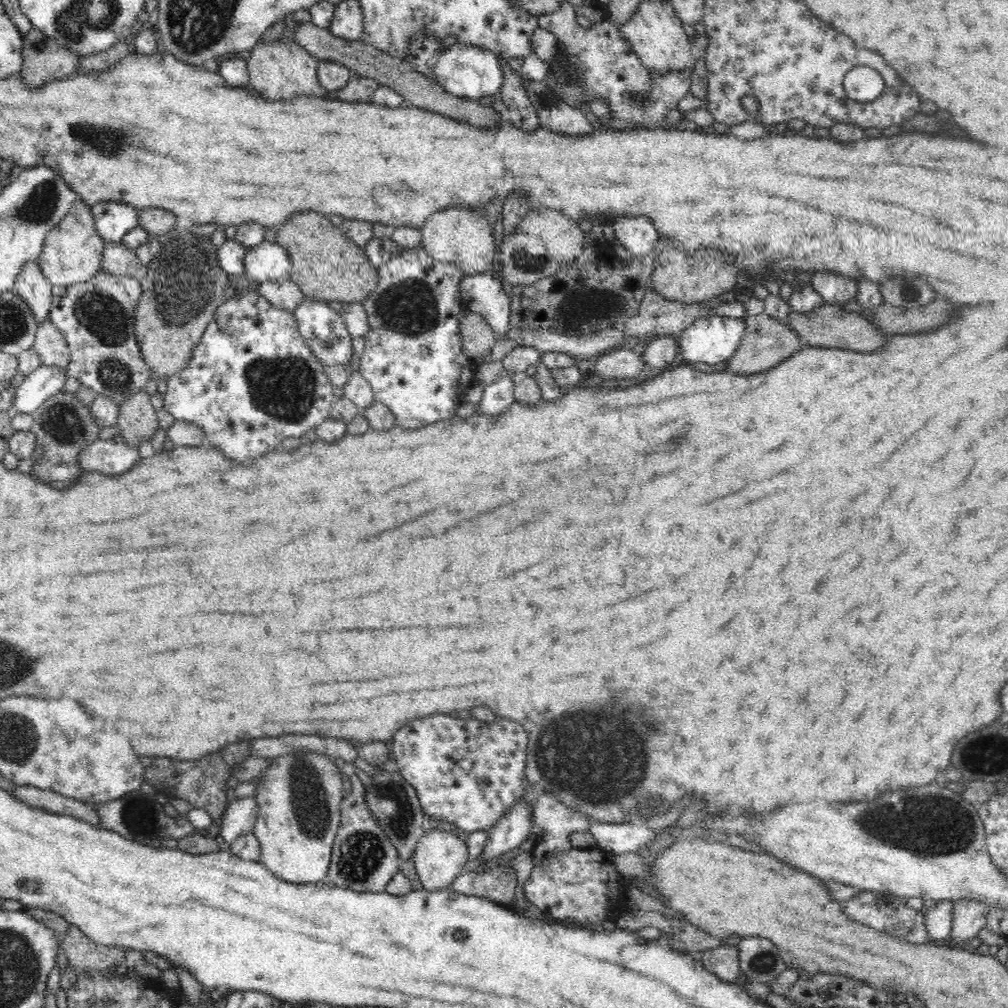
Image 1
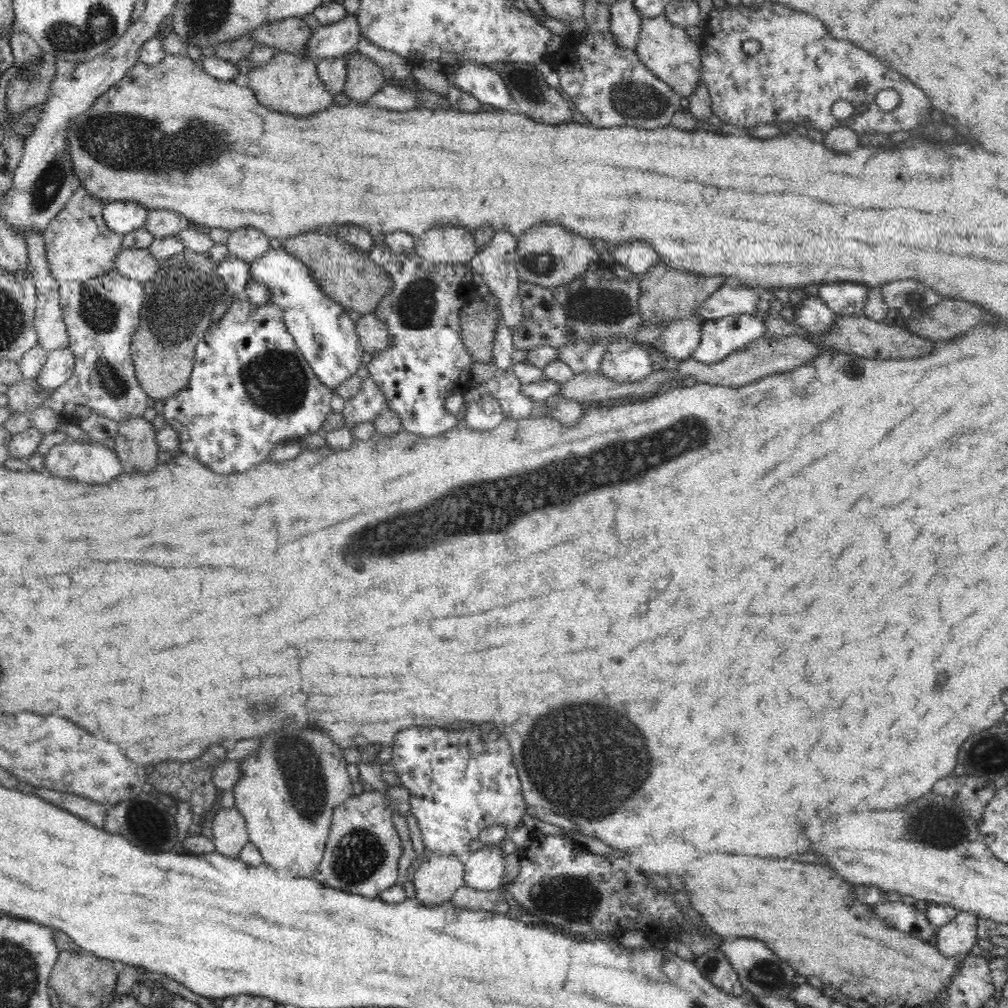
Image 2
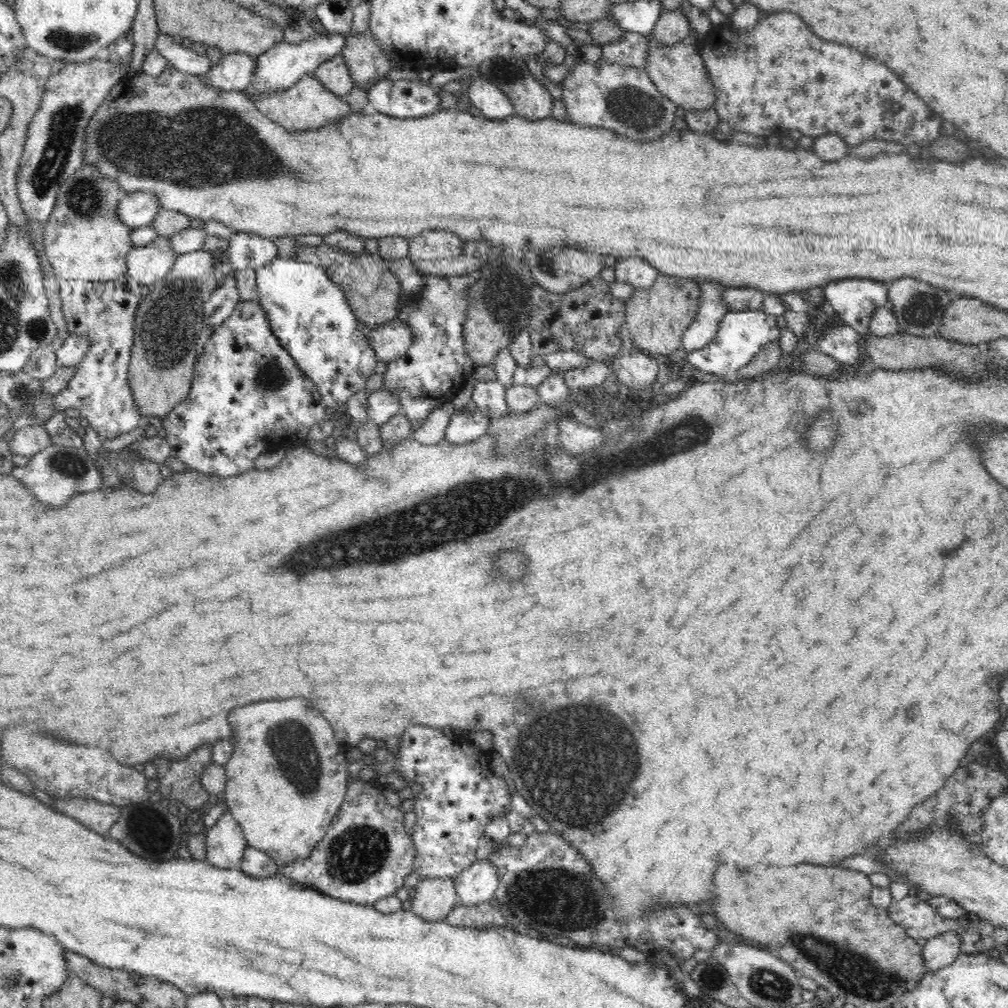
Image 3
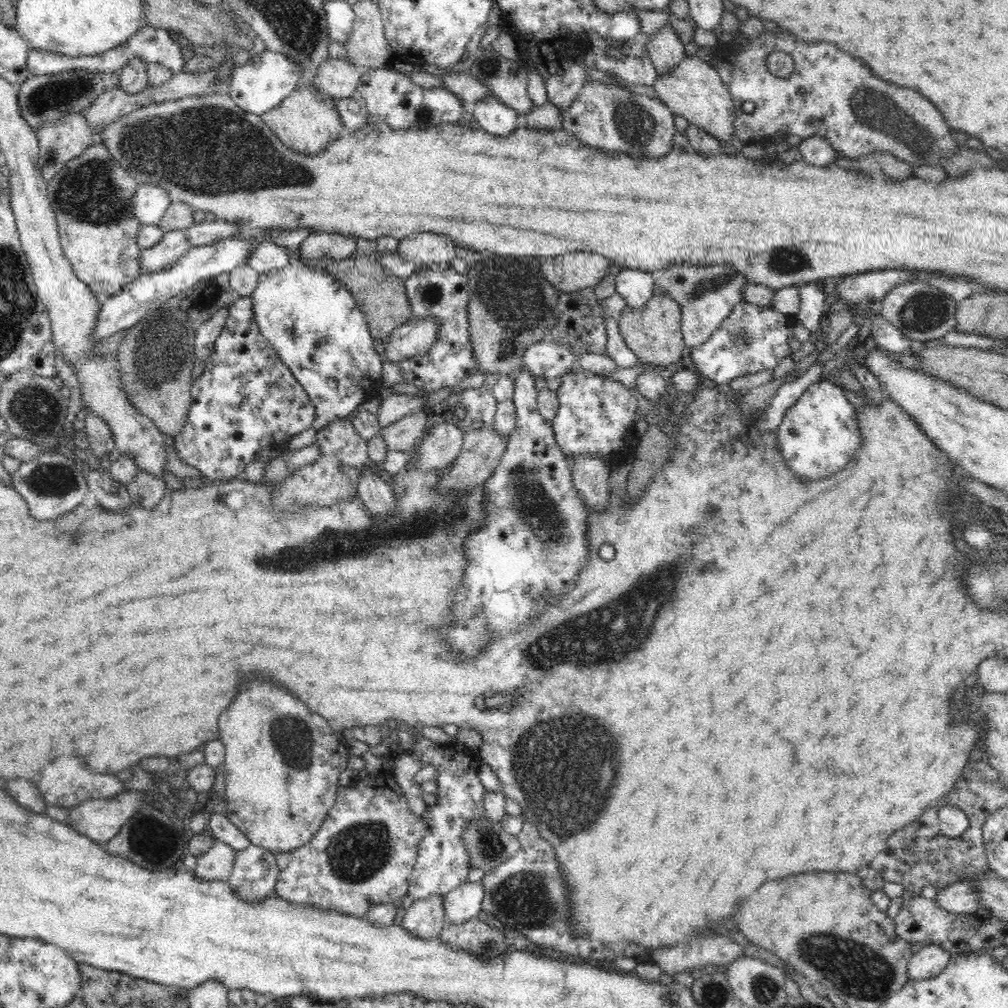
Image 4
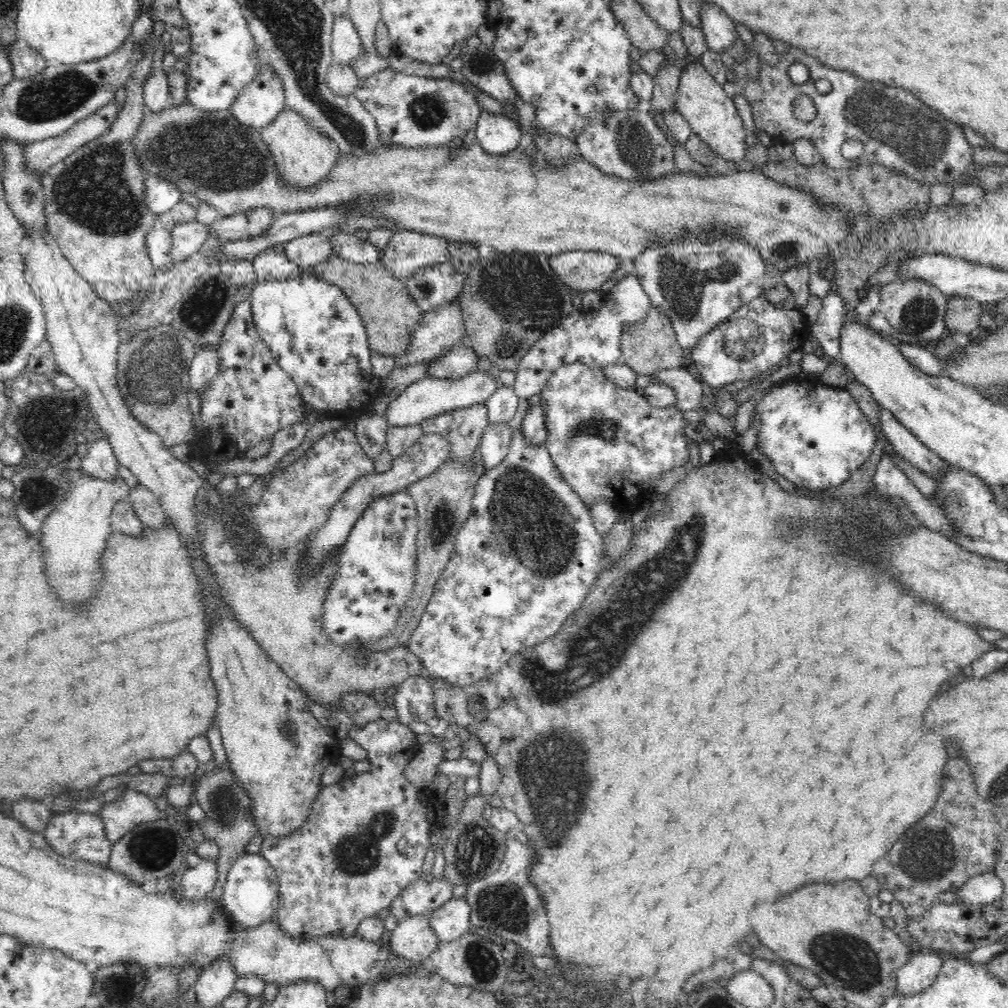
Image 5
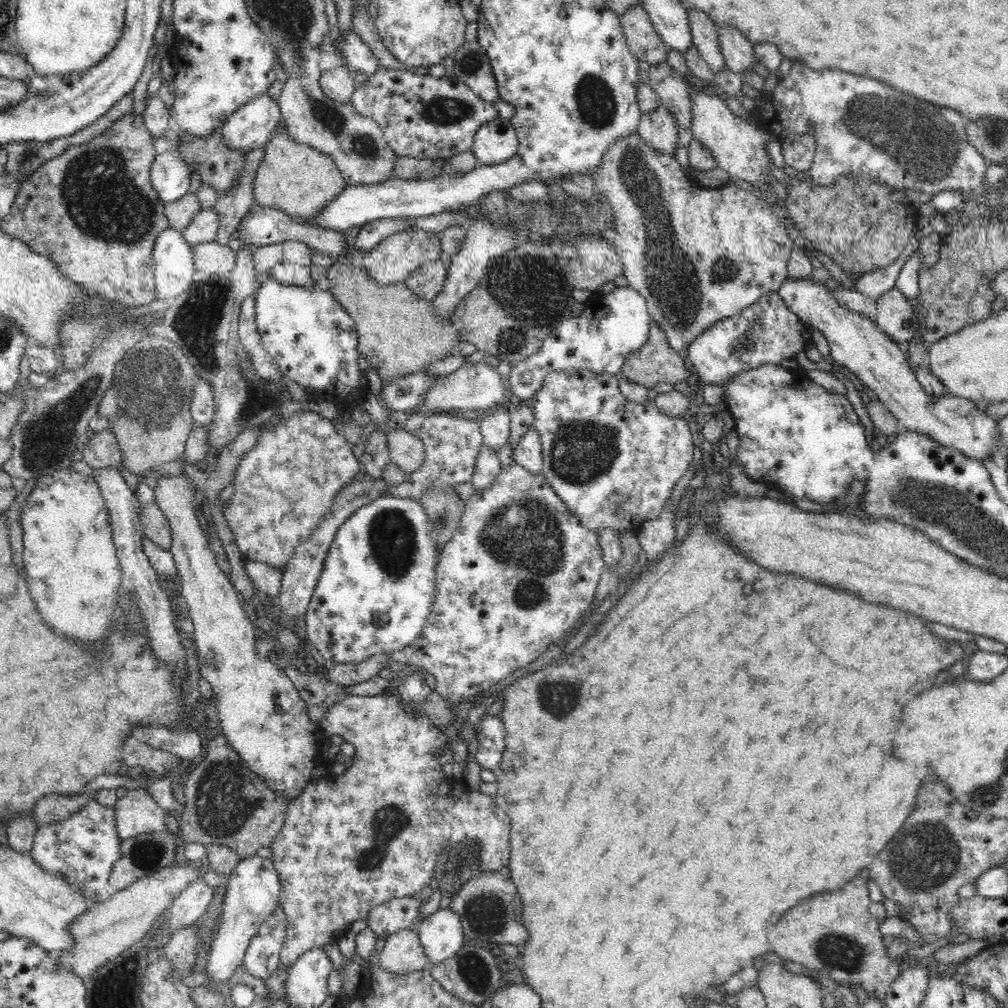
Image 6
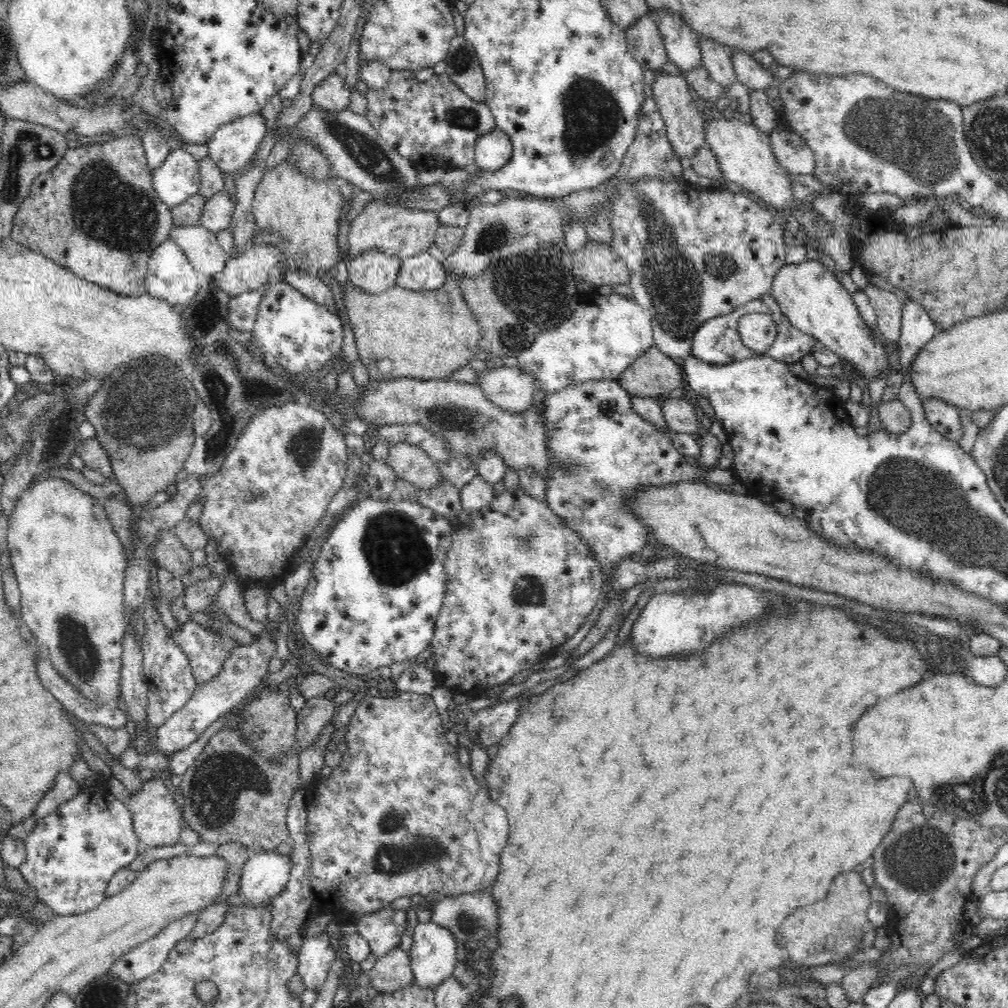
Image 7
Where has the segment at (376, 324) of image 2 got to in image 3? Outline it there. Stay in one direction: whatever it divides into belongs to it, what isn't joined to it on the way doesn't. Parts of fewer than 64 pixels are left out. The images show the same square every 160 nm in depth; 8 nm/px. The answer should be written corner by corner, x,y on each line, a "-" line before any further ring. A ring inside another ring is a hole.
394,318
390,323
382,324
371,329
367,336
370,347
374,349
376,357
386,363
404,356
414,342
414,335
410,327
398,318

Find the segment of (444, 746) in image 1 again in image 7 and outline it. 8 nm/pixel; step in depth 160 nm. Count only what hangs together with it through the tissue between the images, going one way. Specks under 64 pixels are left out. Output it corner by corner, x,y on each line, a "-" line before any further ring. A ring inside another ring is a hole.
389,906
362,915
355,922
357,932
368,941
371,953
377,959
386,956
396,946
400,946
400,938
406,930
406,924
408,924
406,910
392,909

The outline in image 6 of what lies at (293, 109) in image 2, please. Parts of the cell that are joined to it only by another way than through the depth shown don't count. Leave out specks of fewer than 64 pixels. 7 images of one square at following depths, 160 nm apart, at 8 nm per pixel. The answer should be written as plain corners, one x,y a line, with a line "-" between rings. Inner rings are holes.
288,128
276,130
265,146
265,158
253,182
255,202
276,208
298,220
312,221
347,187
345,178
332,158
300,144
288,135

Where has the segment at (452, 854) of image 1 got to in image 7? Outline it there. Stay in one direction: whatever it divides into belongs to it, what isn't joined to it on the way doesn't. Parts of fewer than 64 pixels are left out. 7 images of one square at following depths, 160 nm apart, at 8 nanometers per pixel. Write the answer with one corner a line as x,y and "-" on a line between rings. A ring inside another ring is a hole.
400,946
390,950
386,956
378,958
373,969
367,973
370,982
380,993
388,994
400,990
413,982
413,972
410,968
409,952

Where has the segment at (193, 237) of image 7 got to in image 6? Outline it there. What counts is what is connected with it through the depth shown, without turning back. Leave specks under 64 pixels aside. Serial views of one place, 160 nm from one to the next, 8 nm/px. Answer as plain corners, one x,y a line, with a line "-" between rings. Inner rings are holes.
214,240
193,246
192,249
195,270
201,273
223,275
236,266
237,256
229,245
221,245

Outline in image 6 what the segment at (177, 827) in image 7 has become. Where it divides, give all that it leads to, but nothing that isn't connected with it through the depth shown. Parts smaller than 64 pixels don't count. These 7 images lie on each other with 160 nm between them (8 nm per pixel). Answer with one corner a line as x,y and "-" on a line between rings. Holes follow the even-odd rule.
144,788
129,790
119,798
116,809
116,829
124,842
129,838
150,832
169,832
166,829
166,809
158,806
152,795

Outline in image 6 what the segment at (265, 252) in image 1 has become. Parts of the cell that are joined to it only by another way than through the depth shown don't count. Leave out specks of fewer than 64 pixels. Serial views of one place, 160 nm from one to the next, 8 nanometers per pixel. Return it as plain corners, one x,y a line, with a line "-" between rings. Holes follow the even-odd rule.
266,277
256,292
255,323
261,334
259,341
263,349
270,352
283,374
308,390
324,394
317,397
317,400
332,402
340,410
348,410
363,404
370,390
358,383
365,366
359,356
356,325
333,295
330,289
322,289
318,285
306,288
282,284

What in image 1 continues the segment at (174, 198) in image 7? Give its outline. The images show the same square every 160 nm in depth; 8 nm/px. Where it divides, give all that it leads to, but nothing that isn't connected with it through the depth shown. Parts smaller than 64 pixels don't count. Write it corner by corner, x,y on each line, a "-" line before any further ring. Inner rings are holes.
100,202
90,208
95,226
104,242
120,243
123,237
139,227
137,208
121,202

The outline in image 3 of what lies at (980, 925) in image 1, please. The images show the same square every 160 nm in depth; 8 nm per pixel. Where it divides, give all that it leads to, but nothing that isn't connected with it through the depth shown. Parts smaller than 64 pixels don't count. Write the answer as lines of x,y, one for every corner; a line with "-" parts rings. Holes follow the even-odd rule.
944,932
922,942
922,956
926,970
934,972
950,966
961,952
961,936
957,932

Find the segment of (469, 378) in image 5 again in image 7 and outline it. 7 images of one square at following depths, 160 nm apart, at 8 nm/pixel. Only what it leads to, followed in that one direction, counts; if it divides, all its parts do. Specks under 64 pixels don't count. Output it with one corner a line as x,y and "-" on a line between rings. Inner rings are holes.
493,366
488,367
484,373
480,373
480,378
478,378
478,384
486,397
494,404
500,406
504,410
510,410
514,412
525,411
528,406
532,406
532,400
538,392
538,387
536,387
536,377
532,373
523,372
522,368
494,368

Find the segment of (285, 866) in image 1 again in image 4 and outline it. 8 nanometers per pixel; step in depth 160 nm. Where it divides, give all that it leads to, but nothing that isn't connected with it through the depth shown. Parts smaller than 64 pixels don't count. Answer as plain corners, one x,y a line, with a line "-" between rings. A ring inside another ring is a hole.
262,676
260,678
248,678
246,682
242,682
242,686
240,686
234,702
230,704
230,708
226,708
220,714
218,726
220,726
219,739
225,748
225,760
221,767
224,773
226,796
223,813
246,835
252,842
252,845
264,848
272,853
292,852
292,850
308,844
314,834
317,833
318,827
326,820
327,812
333,807
338,789
341,786
338,783
338,776
340,776
343,770
346,770
348,756
350,755
349,746
345,739
334,732
330,723
326,722
320,714
310,714
308,712
308,706
304,702
296,700
284,686
280,688
278,684
270,684
270,680
264,680

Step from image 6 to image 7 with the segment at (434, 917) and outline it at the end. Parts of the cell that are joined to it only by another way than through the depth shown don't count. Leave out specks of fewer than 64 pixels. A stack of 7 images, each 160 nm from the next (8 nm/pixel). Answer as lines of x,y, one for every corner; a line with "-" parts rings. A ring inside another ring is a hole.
429,921
415,926
409,957
413,981
420,988
435,989
452,976
457,964
456,942
439,924

